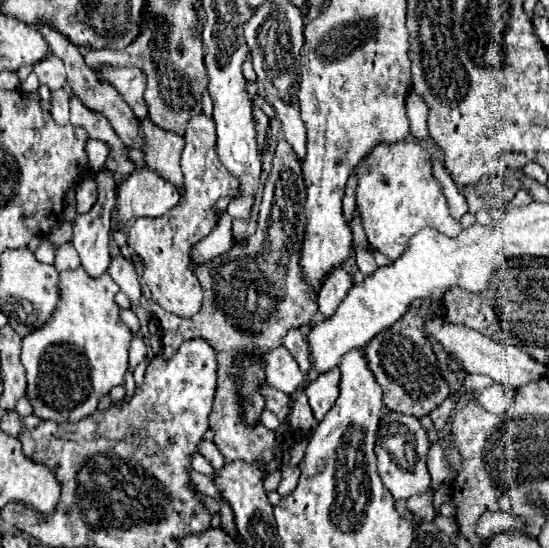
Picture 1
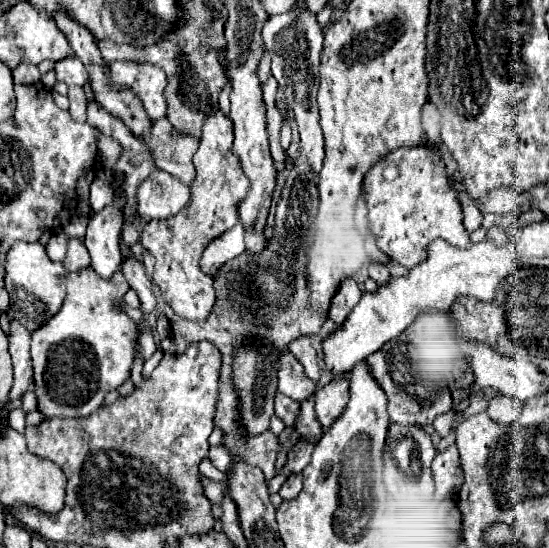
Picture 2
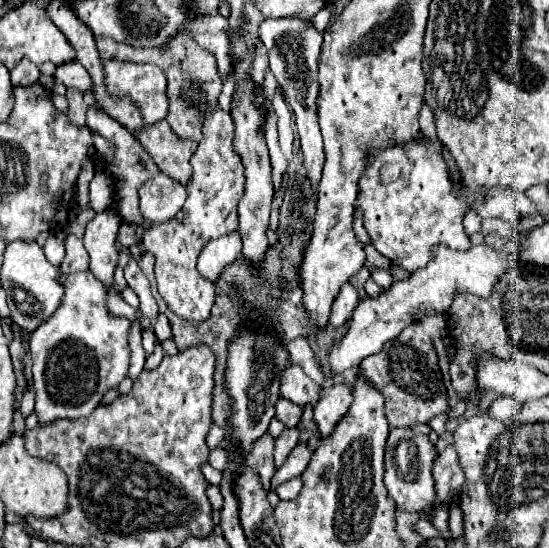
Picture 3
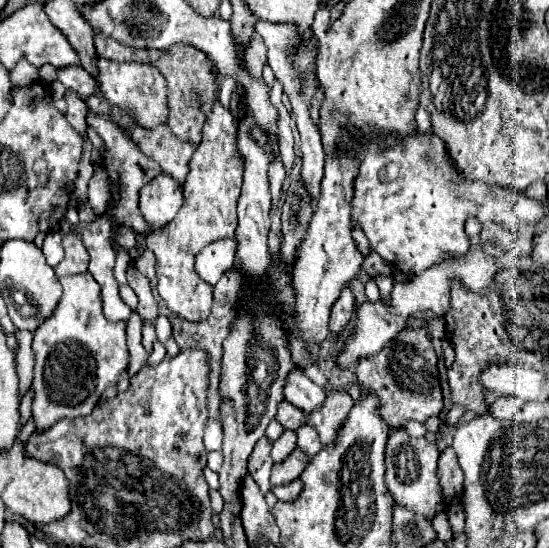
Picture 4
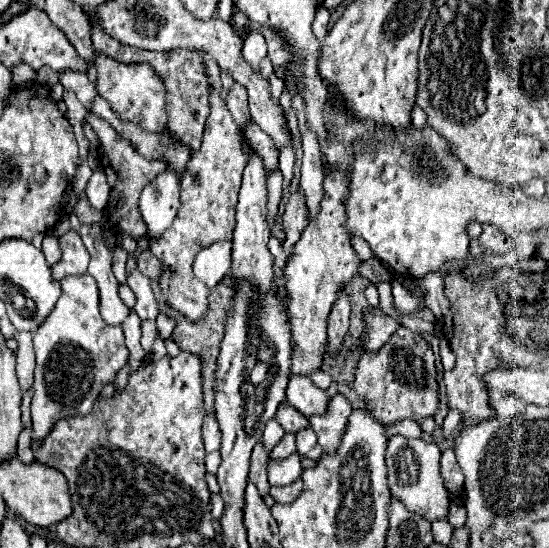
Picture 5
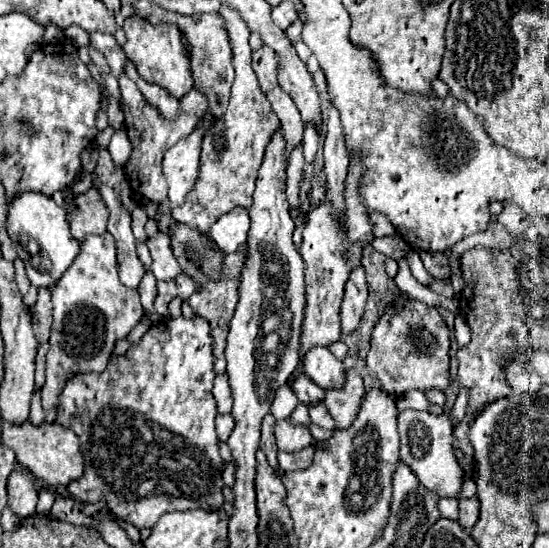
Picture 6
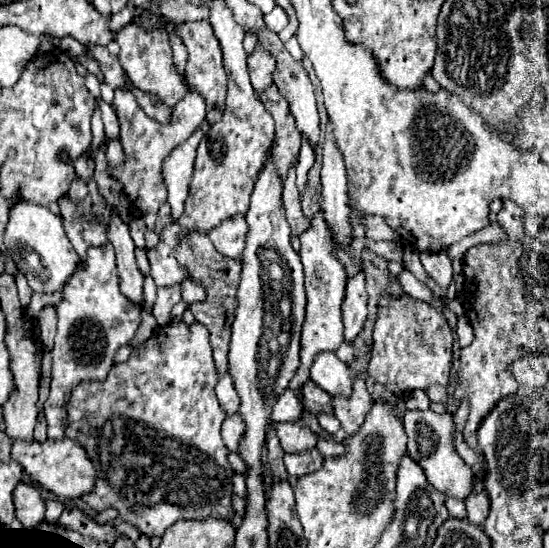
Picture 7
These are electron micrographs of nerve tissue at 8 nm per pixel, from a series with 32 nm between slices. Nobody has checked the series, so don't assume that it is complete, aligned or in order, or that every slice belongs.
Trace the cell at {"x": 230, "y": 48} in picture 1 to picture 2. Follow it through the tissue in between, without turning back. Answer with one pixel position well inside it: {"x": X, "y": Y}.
{"x": 244, "y": 36}

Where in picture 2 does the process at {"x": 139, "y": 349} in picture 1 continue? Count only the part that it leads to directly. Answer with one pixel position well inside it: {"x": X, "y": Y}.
{"x": 147, "y": 340}

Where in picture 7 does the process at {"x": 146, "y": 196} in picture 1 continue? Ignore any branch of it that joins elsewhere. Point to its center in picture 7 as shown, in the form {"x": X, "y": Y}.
{"x": 177, "y": 170}

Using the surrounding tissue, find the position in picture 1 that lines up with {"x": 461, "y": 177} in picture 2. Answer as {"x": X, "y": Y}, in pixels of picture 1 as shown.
{"x": 445, "y": 168}

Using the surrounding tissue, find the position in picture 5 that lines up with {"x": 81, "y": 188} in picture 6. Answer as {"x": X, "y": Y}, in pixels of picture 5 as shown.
{"x": 59, "y": 231}

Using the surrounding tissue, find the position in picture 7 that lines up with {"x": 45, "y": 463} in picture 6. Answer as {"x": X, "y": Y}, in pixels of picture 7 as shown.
{"x": 53, "y": 474}

